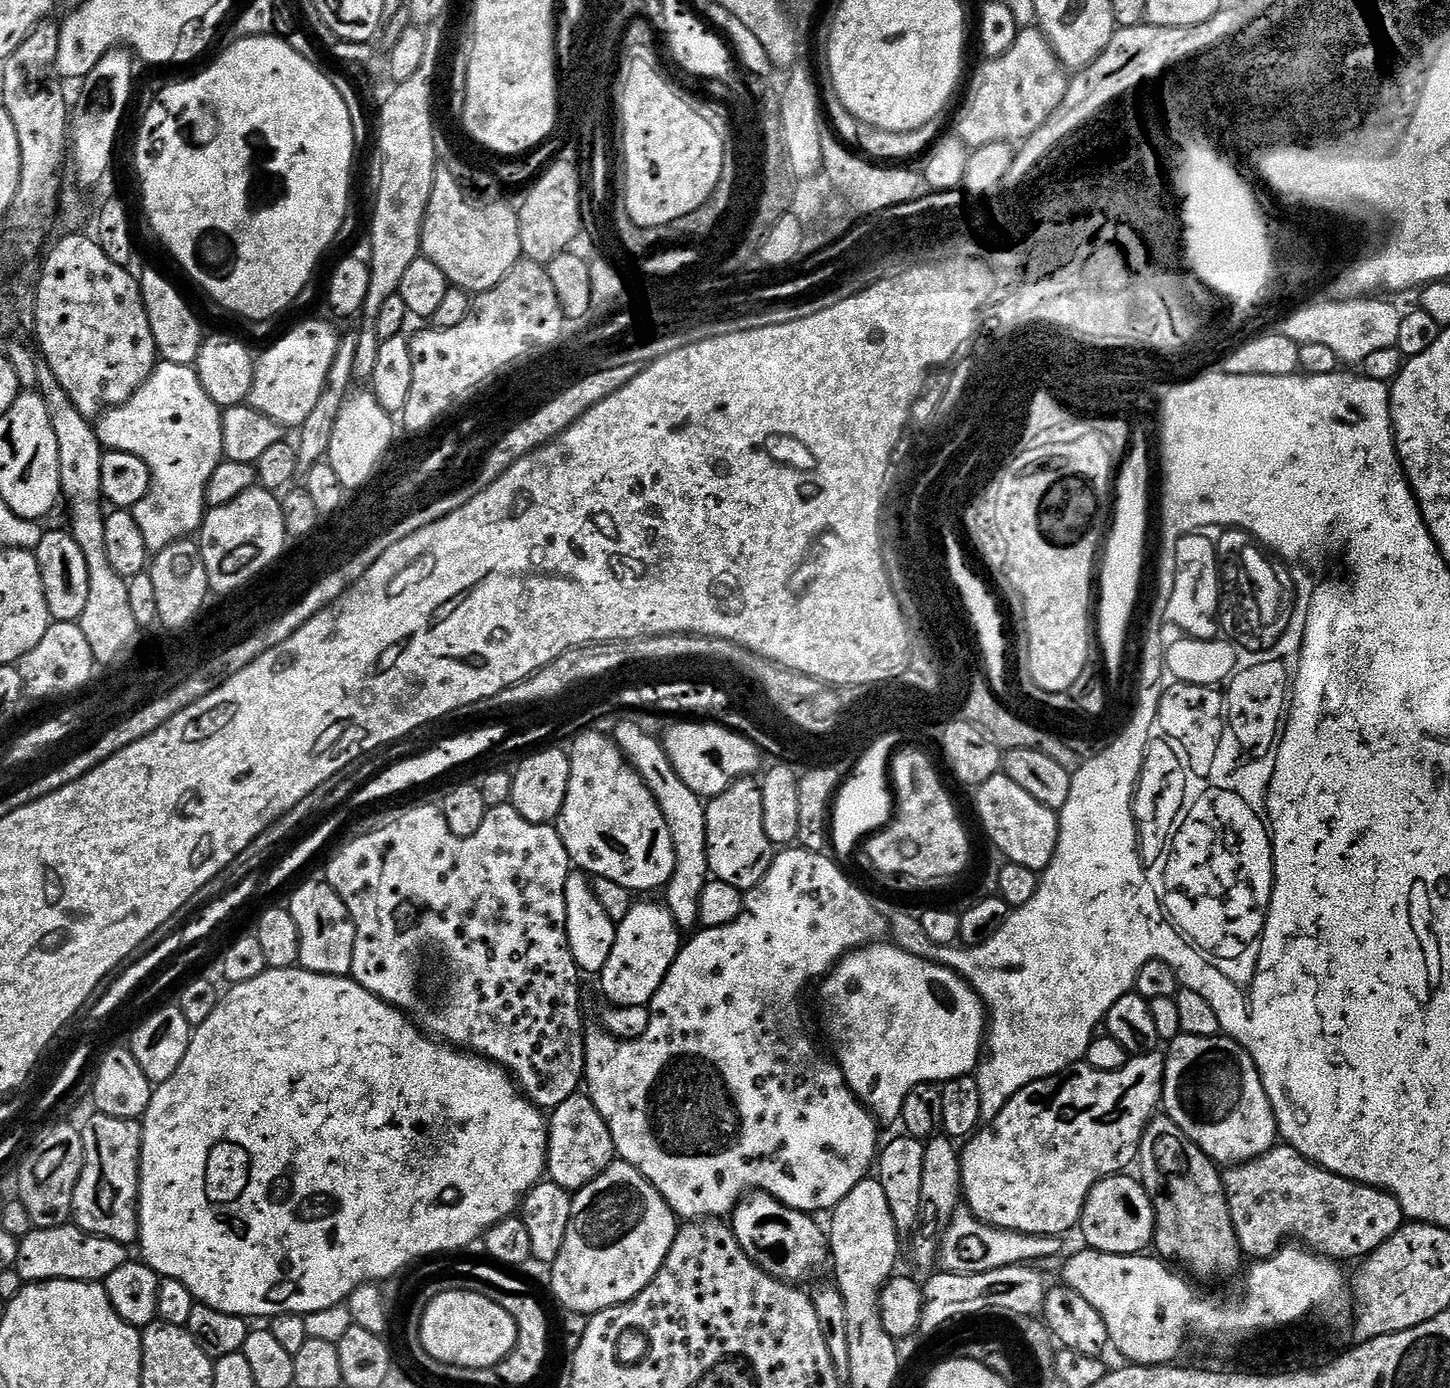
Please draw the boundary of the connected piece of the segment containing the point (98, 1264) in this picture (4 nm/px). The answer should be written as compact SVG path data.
M69 1222L53 1228L33 1228L20 1237L15 1270L24 1282L30 1284L44 1284L47 1280L73 1280L95 1284L114 1274L118 1266L129 1263L128 1252L125 1245L110 1238L84 1232L75 1222Z

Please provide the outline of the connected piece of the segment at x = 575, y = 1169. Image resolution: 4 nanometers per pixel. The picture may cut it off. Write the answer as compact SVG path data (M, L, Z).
M583 1091L574 1093L562 1106L551 1109L548 1122L548 1166L546 1176L551 1183L562 1186L570 1193L576 1193L579 1188L585 1188L598 1174L602 1174L617 1159L614 1138L610 1134L610 1126L606 1126L606 1118L598 1114L598 1106Z

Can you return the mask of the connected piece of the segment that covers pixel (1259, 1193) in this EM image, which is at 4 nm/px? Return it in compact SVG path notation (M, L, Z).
M1287 1146L1274 1147L1265 1156L1259 1156L1249 1164L1229 1167L1222 1177L1230 1218L1233 1219L1240 1248L1243 1255L1248 1258L1252 1256L1253 1261L1272 1256L1289 1242L1299 1242L1317 1256L1329 1260L1359 1261L1378 1250L1382 1242L1389 1240L1406 1223L1402 1206L1389 1192L1342 1178L1330 1170L1318 1167L1302 1154L1298 1154L1298 1150Z

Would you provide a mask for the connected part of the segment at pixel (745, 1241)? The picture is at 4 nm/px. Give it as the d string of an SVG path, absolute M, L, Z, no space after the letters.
M755 1191L744 1197L736 1206L735 1212L730 1217L732 1233L738 1238L738 1246L751 1258L756 1267L761 1268L768 1276L781 1280L784 1284L793 1286L803 1285L803 1280L808 1280L823 1264L830 1260L830 1249L825 1229L815 1224L813 1217L806 1212L799 1212L765 1192Z

